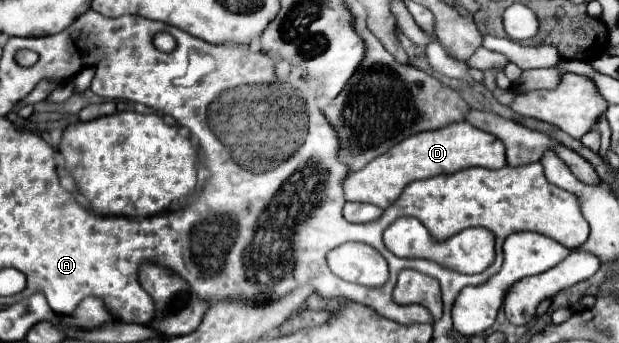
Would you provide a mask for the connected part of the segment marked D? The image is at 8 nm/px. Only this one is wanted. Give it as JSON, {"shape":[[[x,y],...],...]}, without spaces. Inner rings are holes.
{"shape":[[[455,122],[441,130],[411,136],[399,142],[399,146],[393,146],[387,154],[371,160],[359,172],[351,174],[345,180],[345,200],[369,202],[379,208],[387,208],[399,198],[403,188],[415,180],[425,180],[439,174],[453,174],[471,166],[503,168],[505,164],[505,146],[499,138],[475,128],[469,122]]]}

